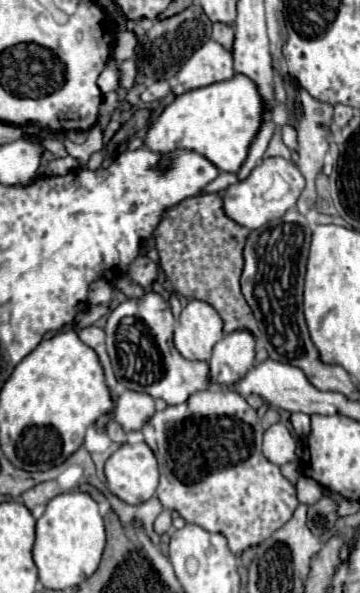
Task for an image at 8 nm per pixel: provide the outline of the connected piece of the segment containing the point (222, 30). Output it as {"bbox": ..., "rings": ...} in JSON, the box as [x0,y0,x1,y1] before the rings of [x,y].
{"bbox":[212,23,234,51],"rings":[[[216,23],[214,25],[214,31],[212,31],[212,39],[218,41],[222,47],[226,47],[228,51],[232,51],[232,45],[234,45],[234,29],[228,27],[228,25],[222,25],[222,23]]]}

